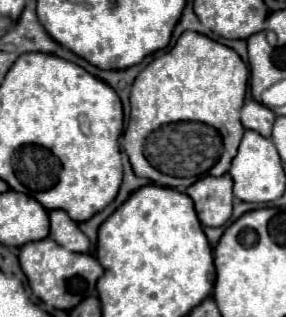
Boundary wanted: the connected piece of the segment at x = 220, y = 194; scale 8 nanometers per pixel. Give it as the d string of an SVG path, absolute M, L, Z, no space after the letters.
M203 177L197 179L189 189L187 195L195 201L195 211L199 221L209 227L219 227L231 217L233 207L233 191L231 191L231 177Z

